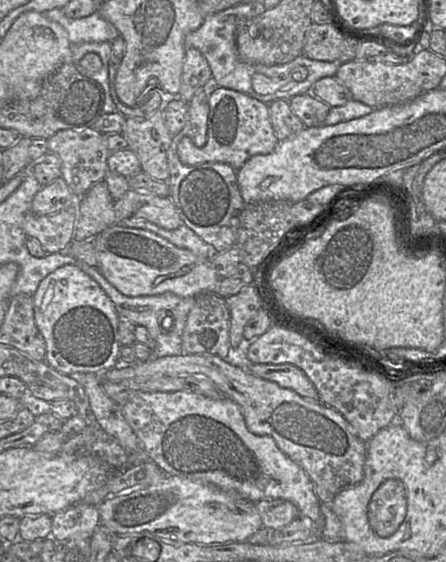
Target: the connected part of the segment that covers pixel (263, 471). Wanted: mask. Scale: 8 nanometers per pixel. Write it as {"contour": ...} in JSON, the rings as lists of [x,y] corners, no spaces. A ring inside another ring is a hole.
{"contour":[[[191,391],[139,393],[126,401],[121,410],[126,423],[138,438],[141,449],[166,473],[179,478],[204,481],[223,490],[236,492],[252,502],[288,500],[298,508],[300,518],[313,525],[315,538],[321,537],[321,502],[310,478],[279,449],[272,437],[252,433],[246,426],[240,406],[228,397],[212,399]]]}

